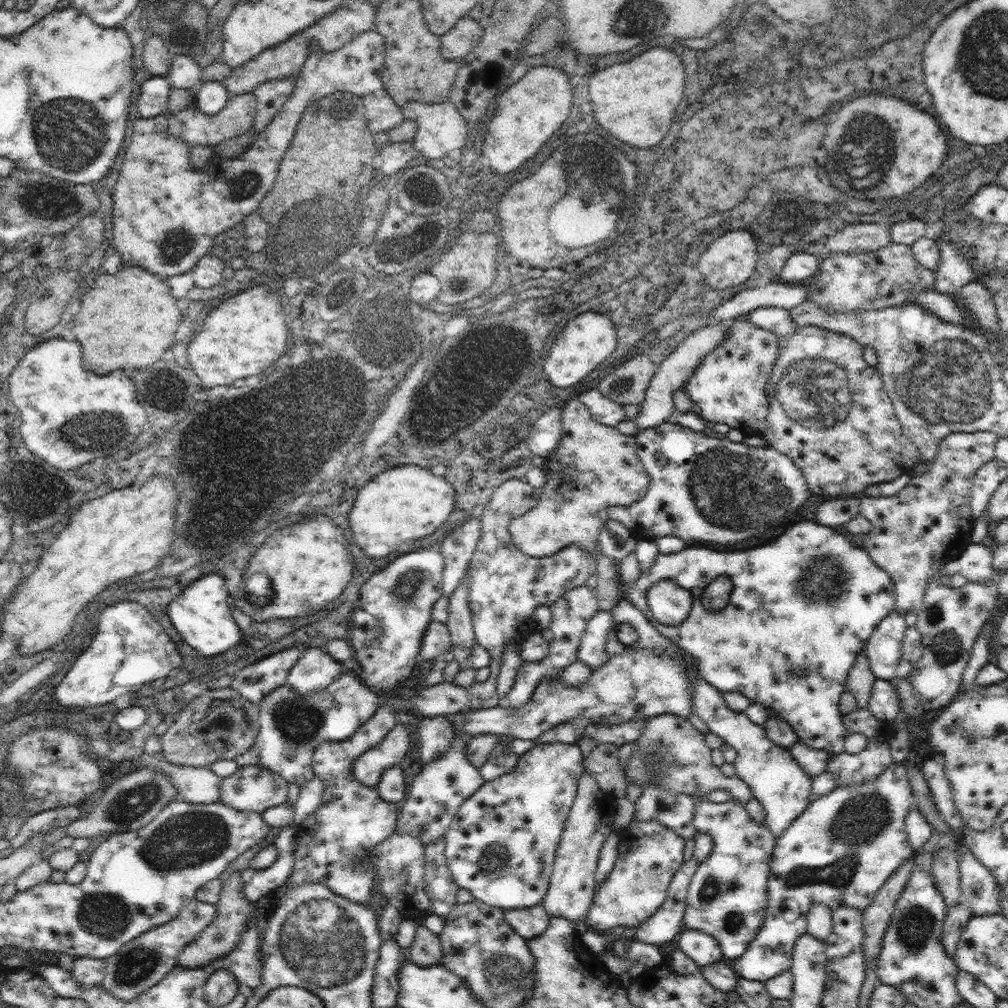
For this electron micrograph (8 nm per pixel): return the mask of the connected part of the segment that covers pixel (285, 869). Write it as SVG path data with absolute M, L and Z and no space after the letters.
M284 826L274 839L273 846L277 849L275 863L265 869L248 868L241 872L244 894L249 901L256 904L260 898L270 894L275 888L286 884L294 867L297 828Z

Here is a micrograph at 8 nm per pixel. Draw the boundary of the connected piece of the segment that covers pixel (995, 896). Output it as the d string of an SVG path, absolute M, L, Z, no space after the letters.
M961 842L957 849L961 896L973 913L1002 914L996 877Z

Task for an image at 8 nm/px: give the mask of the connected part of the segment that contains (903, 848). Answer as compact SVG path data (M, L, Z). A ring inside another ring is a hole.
M902 763L887 766L872 782L837 786L828 795L817 797L811 802L806 811L776 839L767 882L764 924L746 952L731 962L737 974L748 980L765 982L790 969L793 946L797 938L807 932L807 913L815 902L825 904L831 911L841 905L865 909L886 879L913 856L914 850L905 828L908 810L913 806L916 806L913 790L907 768Z

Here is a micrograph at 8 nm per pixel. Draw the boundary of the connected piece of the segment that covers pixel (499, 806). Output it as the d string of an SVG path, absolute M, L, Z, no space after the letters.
M560 742L534 745L534 748L528 750L522 757L518 758L518 763L516 763L516 766L510 772L499 776L497 779L484 781L484 784L481 786L482 790L478 789L460 805L458 813L452 819L452 823L445 834L445 857L447 865L452 878L460 888L469 890L473 898L477 898L490 906L503 910L508 908L530 908L536 904L541 904L542 899L546 896L547 890L549 889L550 877L553 873L555 861L555 852L564 831L568 814L575 801L580 777L585 771L583 760L584 756L582 756L577 744L574 744L572 747Z

